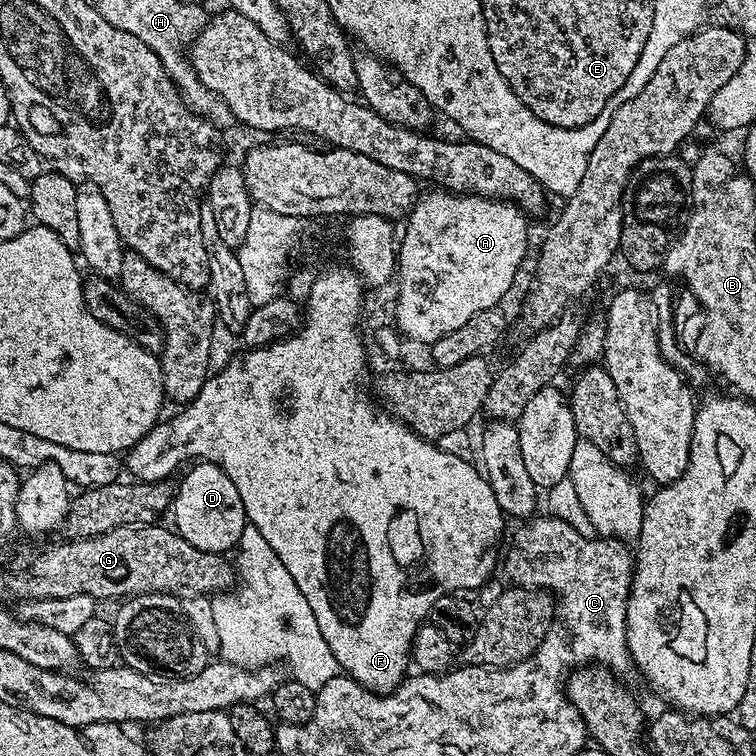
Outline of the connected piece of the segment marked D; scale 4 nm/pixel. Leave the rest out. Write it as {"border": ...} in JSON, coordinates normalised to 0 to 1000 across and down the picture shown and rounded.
{"border":[[[259,611],[249,622],[238,646],[235,640],[231,647],[225,673],[225,683],[233,687],[231,702],[241,712],[246,712],[251,722],[262,722],[262,728],[306,731],[320,712],[325,692],[320,653],[315,653],[315,643],[304,638],[304,632],[287,614]]]}

